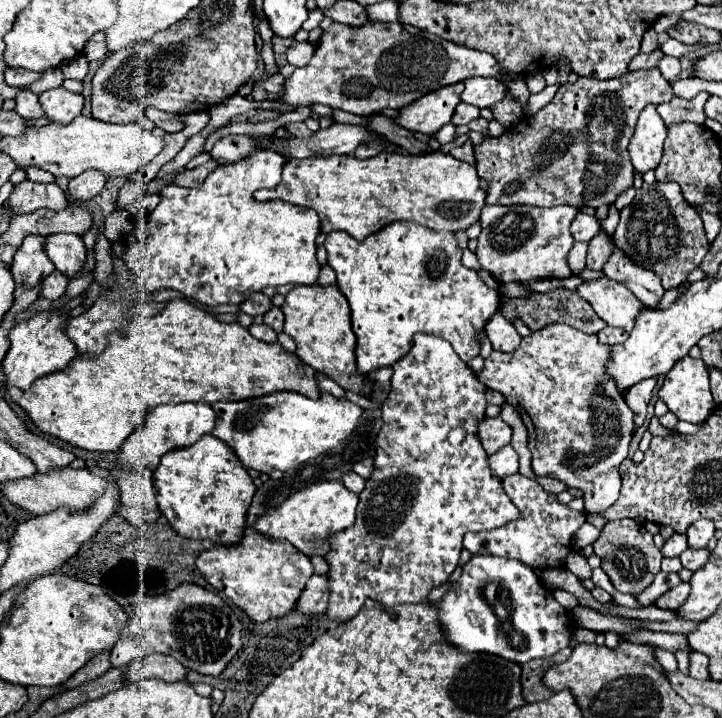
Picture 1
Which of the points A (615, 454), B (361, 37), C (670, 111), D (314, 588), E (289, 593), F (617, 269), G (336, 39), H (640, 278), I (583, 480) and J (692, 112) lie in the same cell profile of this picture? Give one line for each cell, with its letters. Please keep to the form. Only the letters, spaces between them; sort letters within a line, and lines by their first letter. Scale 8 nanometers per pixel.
A I
B G
C J
D
E
F H

